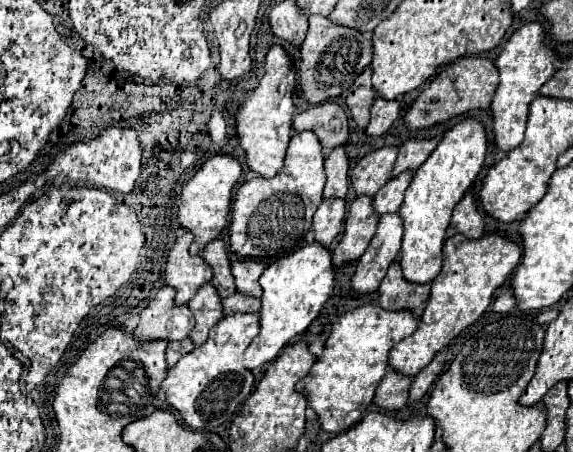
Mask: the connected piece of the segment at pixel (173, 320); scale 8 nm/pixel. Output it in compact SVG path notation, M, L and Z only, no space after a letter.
M165 285L141 311L141 321L133 331L137 339L185 339L193 329L193 313L187 305L175 303L175 289Z

